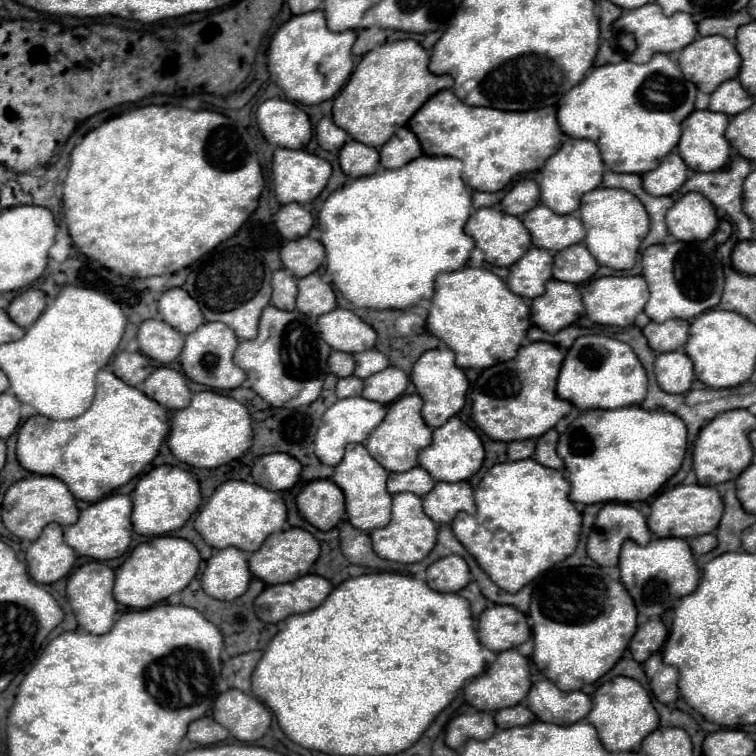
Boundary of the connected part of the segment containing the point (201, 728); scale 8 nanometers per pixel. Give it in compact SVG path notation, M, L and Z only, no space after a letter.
M202 717L188 725L188 739L198 745L214 745L224 741L226 737L228 731L222 725L218 725L212 717Z

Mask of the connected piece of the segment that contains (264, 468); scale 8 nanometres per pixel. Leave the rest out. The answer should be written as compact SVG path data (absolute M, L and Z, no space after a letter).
M268 453L262 455L252 465L252 479L264 489L286 491L292 489L300 477L302 465L288 453Z

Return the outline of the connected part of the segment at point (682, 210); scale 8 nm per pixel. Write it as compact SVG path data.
M700 193L682 195L666 215L668 231L678 241L704 241L716 227L716 209Z

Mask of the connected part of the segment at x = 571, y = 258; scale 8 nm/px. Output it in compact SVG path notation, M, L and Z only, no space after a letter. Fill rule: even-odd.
M584 243L566 247L564 251L558 251L554 255L554 279L566 281L566 283L584 283L598 271L596 259L590 255Z

